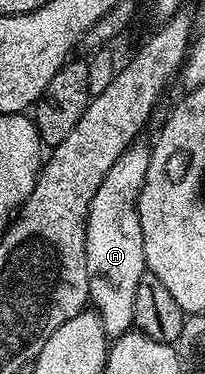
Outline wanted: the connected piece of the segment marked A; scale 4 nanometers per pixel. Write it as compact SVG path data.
M135 143L112 163L108 175L104 175L104 183L100 183L96 195L92 195L90 214L86 217L86 262L90 276L90 299L102 320L107 338L117 339L123 333L131 332L134 324L132 307L136 303L136 283L147 273L146 256L144 255L144 235L140 231L140 215L138 214L138 196L144 187L144 175L148 175L151 146Z

